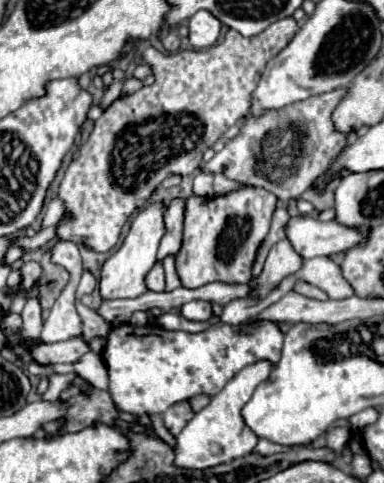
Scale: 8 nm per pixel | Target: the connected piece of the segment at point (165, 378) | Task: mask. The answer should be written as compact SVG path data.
M263 322L257 326L249 326L249 328L213 324L211 328L207 328L205 332L199 332L199 334L169 332L163 328L155 328L155 330L159 332L159 334L155 334L159 338L157 344L149 336L149 328L139 328L139 326L131 326L131 324L115 326L109 332L107 344L103 350L103 360L109 370L109 394L121 410L135 414L135 416L161 414L175 402L189 400L195 394L215 396L241 368L245 368L257 360L271 360L273 364L277 364L279 356L281 356L281 346L283 346L281 330L271 322Z

